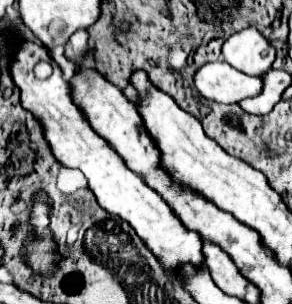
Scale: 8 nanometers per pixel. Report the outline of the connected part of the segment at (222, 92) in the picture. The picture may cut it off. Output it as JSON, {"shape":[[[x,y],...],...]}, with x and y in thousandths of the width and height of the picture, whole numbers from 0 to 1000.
{"shape":[[[774,201],[692,214],[664,247],[664,273],[692,319],[740,339],[822,339],[829,326],[890,313],[904,286],[897,253],[822,240]]]}

